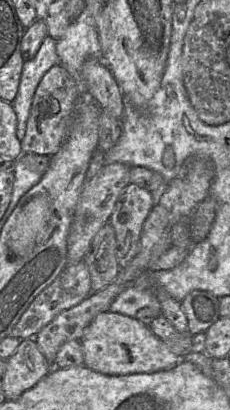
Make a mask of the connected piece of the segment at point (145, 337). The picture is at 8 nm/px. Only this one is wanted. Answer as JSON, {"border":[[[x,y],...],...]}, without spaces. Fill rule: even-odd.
{"border":[[[106,311],[98,314],[80,339],[84,365],[106,375],[154,373],[174,368],[181,360],[135,317]]]}

